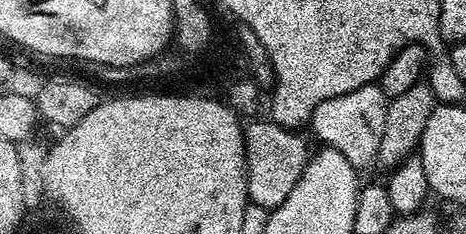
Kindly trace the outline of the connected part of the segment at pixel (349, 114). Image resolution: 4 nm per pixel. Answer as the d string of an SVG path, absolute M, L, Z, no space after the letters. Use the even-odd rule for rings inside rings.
M371 82L359 89L351 89L347 93L339 93L335 97L327 97L327 101L319 101L313 105L313 115L309 118L308 126L322 140L324 146L335 149L351 161L351 165L358 169L364 169L368 163L372 164L379 153L379 141L383 141L383 129L385 128L385 109L387 100L383 89L376 83Z

